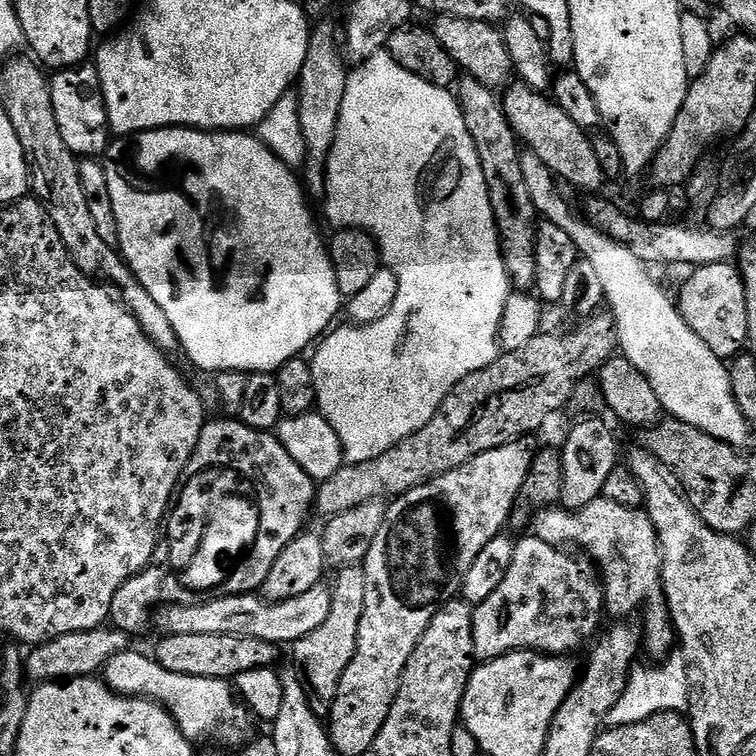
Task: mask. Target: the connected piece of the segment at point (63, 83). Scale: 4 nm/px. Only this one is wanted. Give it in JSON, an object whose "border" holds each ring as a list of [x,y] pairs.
{"border":[[[79,67],[66,68],[57,71],[51,77],[48,89],[50,90],[50,98],[52,105],[56,111],[58,118],[58,134],[62,134],[62,142],[66,142],[66,146],[77,158],[100,158],[109,151],[110,148],[110,129],[108,127],[108,115],[104,109],[104,95],[100,92],[95,71],[80,72]]]}

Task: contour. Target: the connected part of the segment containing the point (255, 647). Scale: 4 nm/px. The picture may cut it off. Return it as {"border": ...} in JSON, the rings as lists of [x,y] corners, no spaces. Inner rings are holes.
{"border":[[[164,634],[152,644],[150,657],[162,670],[186,674],[194,678],[214,678],[227,681],[228,676],[240,676],[255,668],[268,668],[276,660],[277,645],[258,638],[242,638],[230,634]]]}

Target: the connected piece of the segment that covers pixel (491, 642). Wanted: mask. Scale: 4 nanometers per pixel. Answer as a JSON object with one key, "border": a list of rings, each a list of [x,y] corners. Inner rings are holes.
{"border":[[[531,534],[525,536],[525,540],[515,541],[512,561],[498,590],[494,590],[490,598],[473,607],[472,637],[474,638],[474,656],[477,661],[496,660],[508,652],[525,650],[543,652],[549,656],[572,654],[575,648],[582,647],[588,639],[591,641],[601,631],[600,619],[606,616],[605,585],[601,577],[599,580],[582,561],[575,560],[568,553],[571,551],[556,548]]]}

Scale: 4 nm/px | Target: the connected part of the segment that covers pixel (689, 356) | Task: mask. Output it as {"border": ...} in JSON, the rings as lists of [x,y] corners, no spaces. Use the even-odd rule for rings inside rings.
{"border":[[[525,151],[521,155],[520,173],[537,213],[547,223],[566,230],[582,260],[590,263],[591,269],[598,274],[605,301],[609,305],[612,303],[610,312],[614,317],[619,351],[653,387],[661,409],[671,419],[686,422],[737,450],[747,449],[750,425],[732,393],[729,365],[716,356],[694,330],[690,330],[688,323],[680,317],[673,297],[671,300],[652,281],[648,273],[651,271],[642,261],[572,209],[571,202],[560,193],[557,177],[532,152]]]}

